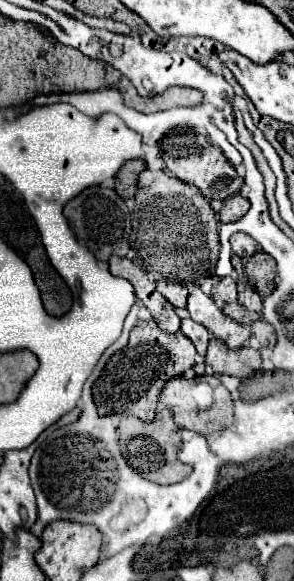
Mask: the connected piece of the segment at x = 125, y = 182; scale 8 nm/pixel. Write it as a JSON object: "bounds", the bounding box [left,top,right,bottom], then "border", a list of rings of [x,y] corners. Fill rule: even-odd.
{"bounds":[115,160,145,198],"border":[[[129,160],[129,162],[125,162],[123,168],[115,176],[115,192],[121,198],[131,198],[133,192],[135,192],[137,176],[143,170],[145,170],[145,162],[143,160]]]}

